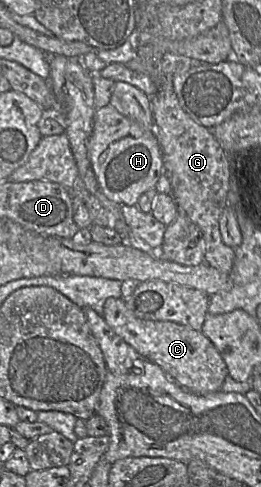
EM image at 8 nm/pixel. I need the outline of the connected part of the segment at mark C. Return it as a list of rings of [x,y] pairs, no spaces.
[[[123,298],[106,299],[102,316],[109,327],[143,359],[160,366],[185,390],[197,395],[220,392],[228,369],[214,344],[201,331],[171,321],[140,319],[128,309]]]

